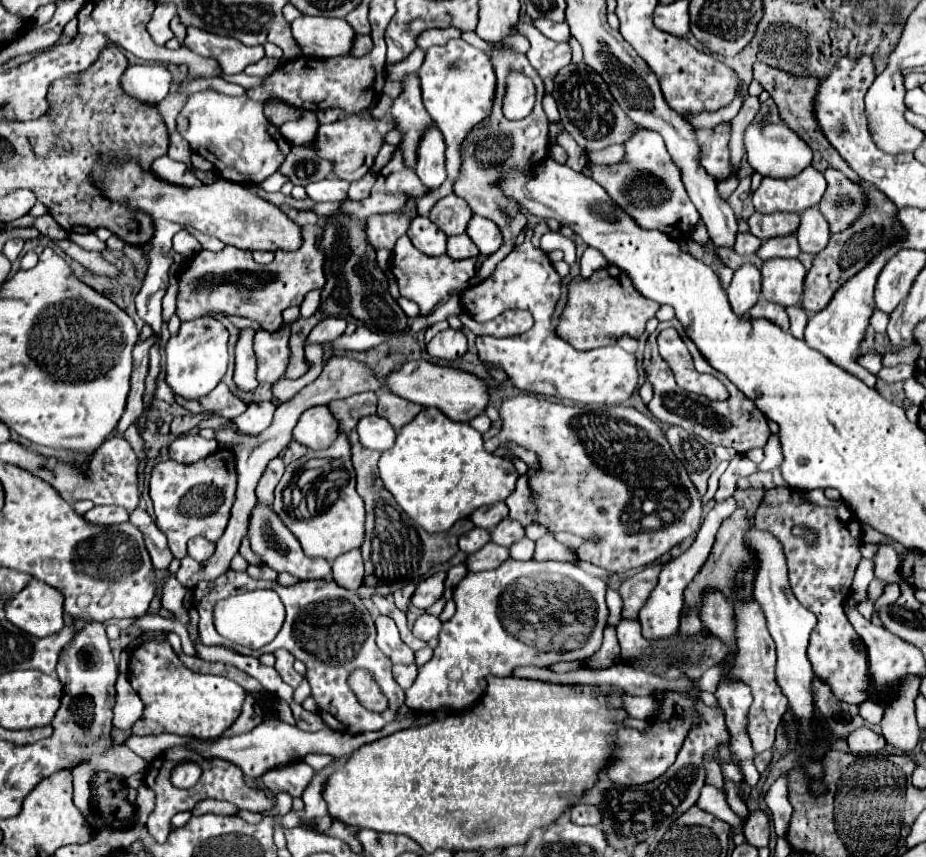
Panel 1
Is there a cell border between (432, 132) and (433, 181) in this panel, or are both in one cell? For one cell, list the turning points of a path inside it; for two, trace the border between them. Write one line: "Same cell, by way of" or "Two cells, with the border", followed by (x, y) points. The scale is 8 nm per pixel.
Same cell, by way of (430, 157)

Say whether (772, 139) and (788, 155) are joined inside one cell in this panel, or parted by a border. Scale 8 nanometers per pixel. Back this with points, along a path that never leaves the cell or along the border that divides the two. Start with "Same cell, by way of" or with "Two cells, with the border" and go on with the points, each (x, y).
Same cell, by way of (779, 149)

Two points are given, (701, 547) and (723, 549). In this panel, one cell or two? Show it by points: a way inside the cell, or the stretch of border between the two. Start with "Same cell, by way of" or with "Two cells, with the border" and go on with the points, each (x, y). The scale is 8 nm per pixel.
Two cells, with the border (685, 601), (684, 592), (687, 585), (693, 581), (704, 567), (715, 544), (717, 531), (720, 529), (722, 522), (727, 520), (736, 511), (736, 508)

